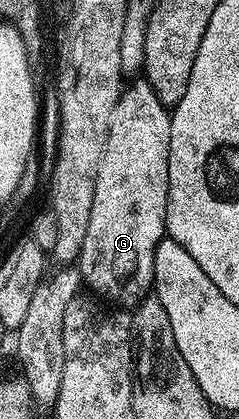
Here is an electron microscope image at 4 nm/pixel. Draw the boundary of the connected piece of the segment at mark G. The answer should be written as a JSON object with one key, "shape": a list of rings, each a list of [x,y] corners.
{"shape":[[[138,77],[130,87],[128,84],[122,90],[119,101],[115,105],[115,113],[111,113],[107,145],[103,149],[103,161],[99,165],[99,175],[95,182],[91,219],[88,222],[88,228],[80,236],[79,270],[84,286],[90,287],[94,291],[92,294],[98,300],[109,305],[116,305],[118,308],[136,308],[141,300],[153,291],[155,249],[159,241],[167,235],[165,218],[169,200],[167,165],[171,145],[170,114],[170,108],[162,105],[155,89],[144,77]]]}

